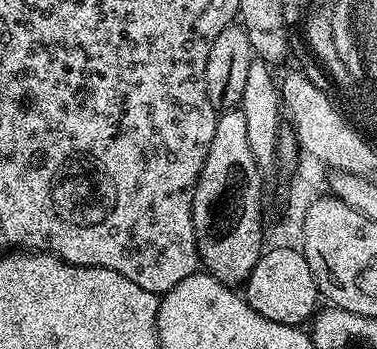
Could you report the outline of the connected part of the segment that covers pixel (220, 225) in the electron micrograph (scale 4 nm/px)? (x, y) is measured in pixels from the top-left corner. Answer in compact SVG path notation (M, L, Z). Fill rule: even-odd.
M226 108L218 115L216 136L204 162L204 168L198 177L192 202L194 231L198 256L205 273L227 284L242 284L249 278L252 268L256 268L258 258L264 252L264 228L262 232L262 178L263 171L258 168L252 148L248 148L248 127L244 121L244 112L240 108Z

